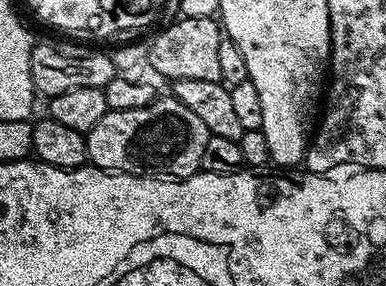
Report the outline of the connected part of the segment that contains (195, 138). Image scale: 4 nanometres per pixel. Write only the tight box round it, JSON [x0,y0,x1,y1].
[86,97,211,179]

